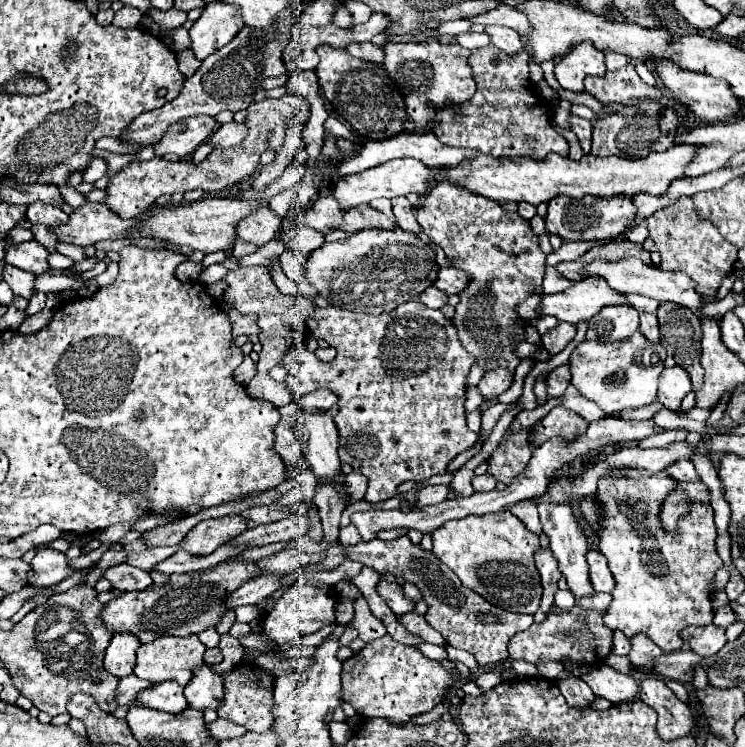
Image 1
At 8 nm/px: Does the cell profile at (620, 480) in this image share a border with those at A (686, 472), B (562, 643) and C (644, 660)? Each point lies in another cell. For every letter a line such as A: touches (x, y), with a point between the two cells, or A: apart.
A: touches (671, 476)
B: touches (604, 622)
C: touches (648, 638)

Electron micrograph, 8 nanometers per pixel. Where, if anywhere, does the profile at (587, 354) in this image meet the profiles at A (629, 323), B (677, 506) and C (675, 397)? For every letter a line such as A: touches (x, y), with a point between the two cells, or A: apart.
A: touches (612, 341)
B: apart
C: touches (658, 384)

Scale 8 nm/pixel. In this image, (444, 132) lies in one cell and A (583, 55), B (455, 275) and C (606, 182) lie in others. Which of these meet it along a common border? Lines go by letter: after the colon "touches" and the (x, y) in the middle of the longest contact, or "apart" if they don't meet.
A: apart
B: apart
C: touches (523, 156)

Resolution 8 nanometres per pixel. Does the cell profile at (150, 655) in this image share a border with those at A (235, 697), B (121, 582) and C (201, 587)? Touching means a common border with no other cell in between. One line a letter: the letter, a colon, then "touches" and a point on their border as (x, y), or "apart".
A: apart
B: apart
C: touches (171, 635)

